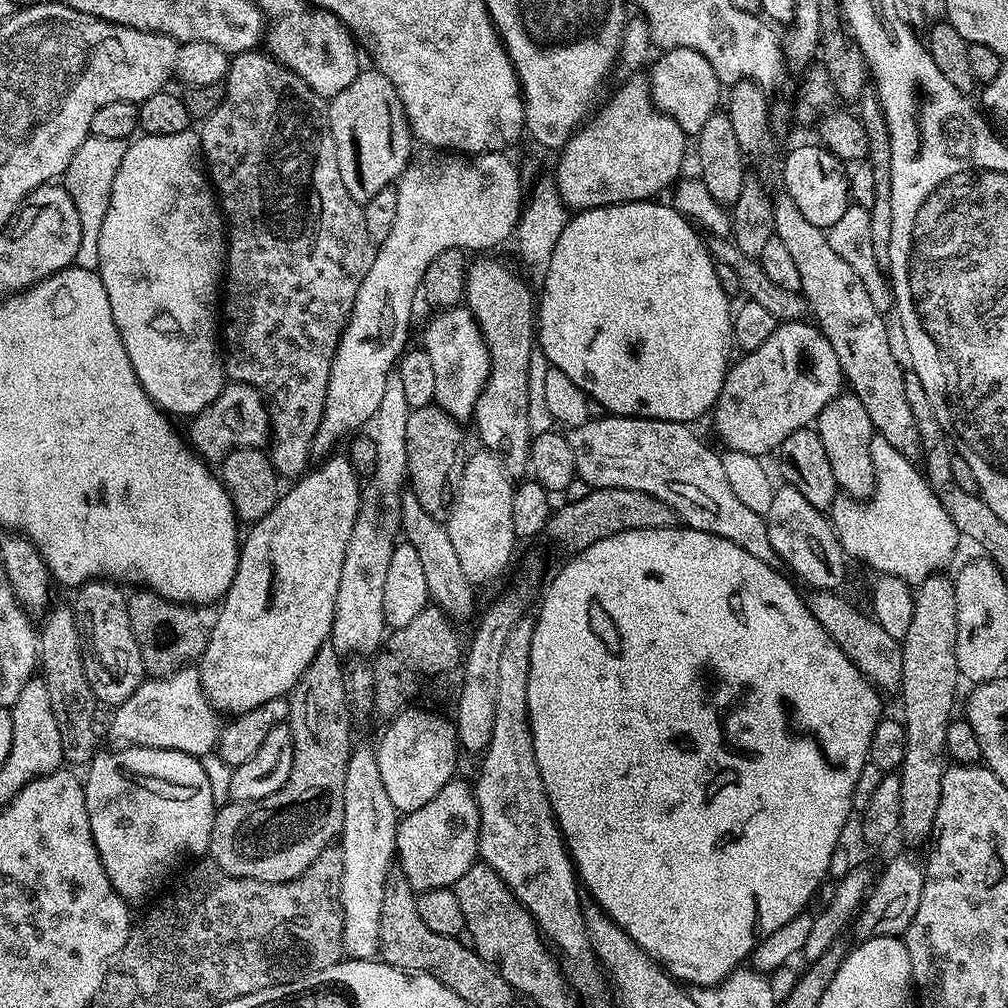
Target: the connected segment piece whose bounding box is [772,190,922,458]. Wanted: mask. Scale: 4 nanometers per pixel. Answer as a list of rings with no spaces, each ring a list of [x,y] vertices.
[[[777,192],[772,196],[775,236],[782,238],[792,256],[802,278],[800,292],[806,301],[807,311],[826,342],[834,346],[834,354],[838,354],[851,395],[866,406],[866,414],[870,414],[870,422],[879,436],[886,438],[886,442],[890,442],[890,446],[903,456],[919,457],[922,452],[920,435],[906,398],[905,369],[900,368],[892,353],[885,313],[874,310],[870,294],[866,294],[866,286],[862,286],[862,278],[858,278],[854,269],[830,247],[827,231],[808,221],[802,210],[794,206],[794,198],[790,198],[788,192]]]

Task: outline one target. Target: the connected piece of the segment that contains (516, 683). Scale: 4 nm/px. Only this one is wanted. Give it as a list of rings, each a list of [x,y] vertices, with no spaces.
[[[528,618],[516,623],[506,638],[506,646],[498,662],[498,702],[494,710],[494,726],[488,750],[481,759],[484,761],[480,764],[480,773],[474,779],[480,815],[478,856],[500,875],[504,885],[516,895],[545,941],[565,961],[568,959],[576,963],[566,968],[571,987],[581,997],[596,996],[600,992],[601,973],[594,963],[592,946],[588,943],[578,875],[572,857],[564,847],[556,815],[546,798],[542,774],[538,774],[538,758],[534,758],[534,738],[528,721],[526,698],[526,686],[530,682],[532,626],[533,621]]]

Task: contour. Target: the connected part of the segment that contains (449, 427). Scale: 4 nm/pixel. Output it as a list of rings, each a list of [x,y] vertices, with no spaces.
[[[435,403],[413,408],[410,418],[406,418],[407,483],[418,502],[422,502],[422,510],[426,510],[426,514],[438,521],[443,521],[452,511],[458,482],[462,482],[466,459],[464,428],[465,425],[461,421],[444,412]]]

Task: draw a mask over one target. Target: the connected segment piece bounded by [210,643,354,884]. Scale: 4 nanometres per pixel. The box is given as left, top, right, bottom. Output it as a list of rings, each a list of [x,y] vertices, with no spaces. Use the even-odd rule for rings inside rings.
[[[331,643],[322,645],[318,650],[318,654],[314,654],[314,662],[310,662],[310,666],[306,666],[306,670],[302,674],[302,678],[298,678],[298,682],[292,688],[288,701],[288,719],[286,721],[288,728],[292,731],[292,741],[294,742],[294,766],[290,766],[290,778],[286,782],[286,786],[282,786],[282,790],[278,790],[274,794],[270,794],[270,798],[262,798],[261,800],[242,800],[239,802],[228,802],[228,805],[217,807],[216,817],[214,818],[214,826],[212,827],[212,846],[210,849],[211,859],[215,860],[216,865],[226,874],[231,876],[241,876],[247,880],[257,880],[260,884],[277,884],[278,882],[286,882],[298,878],[306,870],[306,866],[310,866],[310,862],[314,862],[314,858],[318,858],[318,854],[322,854],[322,850],[326,850],[339,837],[342,826],[344,825],[344,787],[346,786],[346,766],[348,759],[354,747],[352,741],[352,720],[354,721],[354,713],[348,702],[348,686],[346,683],[346,668],[343,668],[342,657]]]

